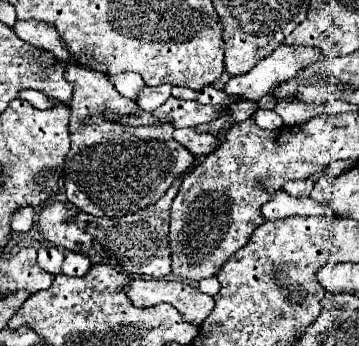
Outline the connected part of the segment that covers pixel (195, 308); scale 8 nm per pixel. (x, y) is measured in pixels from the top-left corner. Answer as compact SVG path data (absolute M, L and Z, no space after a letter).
M134 279L128 285L128 297L136 307L170 303L187 323L200 326L214 309L214 299L188 285L186 281Z

